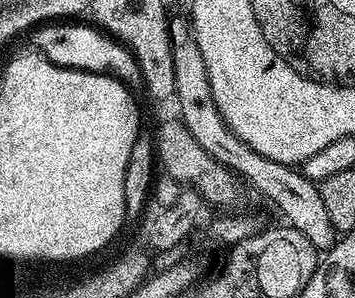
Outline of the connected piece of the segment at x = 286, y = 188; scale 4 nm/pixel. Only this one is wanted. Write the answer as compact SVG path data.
M177 17L170 20L170 44L172 45L172 65L176 73L176 85L174 95L178 99L178 111L182 123L200 141L200 149L204 149L220 165L224 165L228 171L246 179L266 199L271 199L282 210L282 215L287 224L296 228L319 253L325 253L334 246L336 232L328 217L328 209L320 197L318 184L303 175L297 166L272 161L264 157L264 153L256 153L220 117L220 109L216 109L216 101L212 97L212 89L208 81L208 69L204 69L204 57L200 57L200 45L196 45L194 29L190 25L189 18Z

